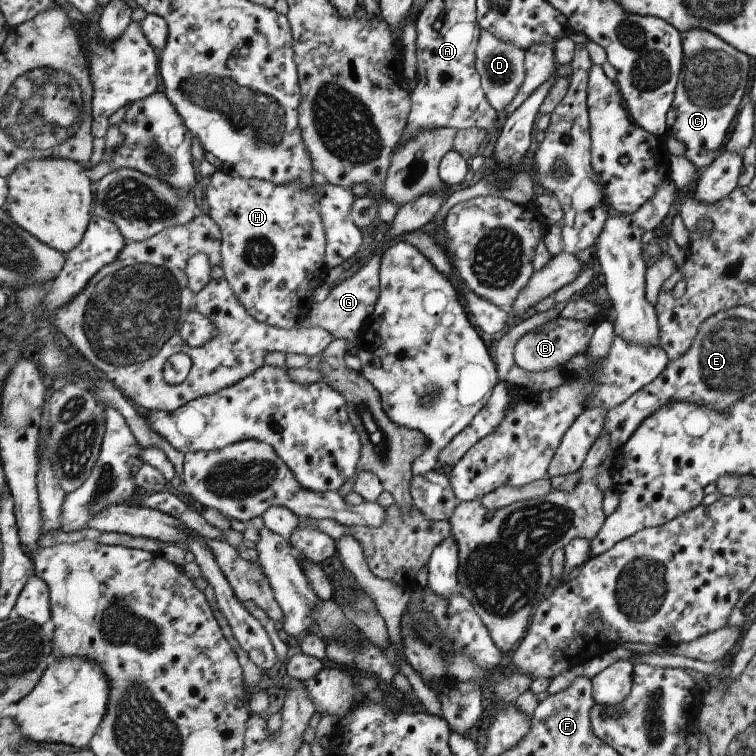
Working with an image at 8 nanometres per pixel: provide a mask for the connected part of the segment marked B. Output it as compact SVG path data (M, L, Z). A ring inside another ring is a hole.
M557 317L523 334L513 348L514 364L525 372L543 372L544 370L569 366L569 360L585 352L591 335L599 323L599 317L589 320L569 320Z

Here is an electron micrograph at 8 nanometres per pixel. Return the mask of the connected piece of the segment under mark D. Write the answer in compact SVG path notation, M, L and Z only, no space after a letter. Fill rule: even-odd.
M480 29L474 53L475 72L479 75L483 94L491 108L495 112L501 112L501 110L505 110L509 106L509 102L511 102L515 92L519 90L523 78L525 78L525 68L523 68L525 52L521 48L517 48L517 46L501 42L497 36L491 36L491 32Z

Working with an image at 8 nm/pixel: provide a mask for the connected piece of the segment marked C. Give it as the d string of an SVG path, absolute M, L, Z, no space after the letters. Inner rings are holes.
M691 28L679 34L683 49L682 66L670 109L665 116L665 135L685 146L685 158L700 172L701 168L715 160L727 140L727 132L745 94L749 61L743 52L735 50L707 30Z

